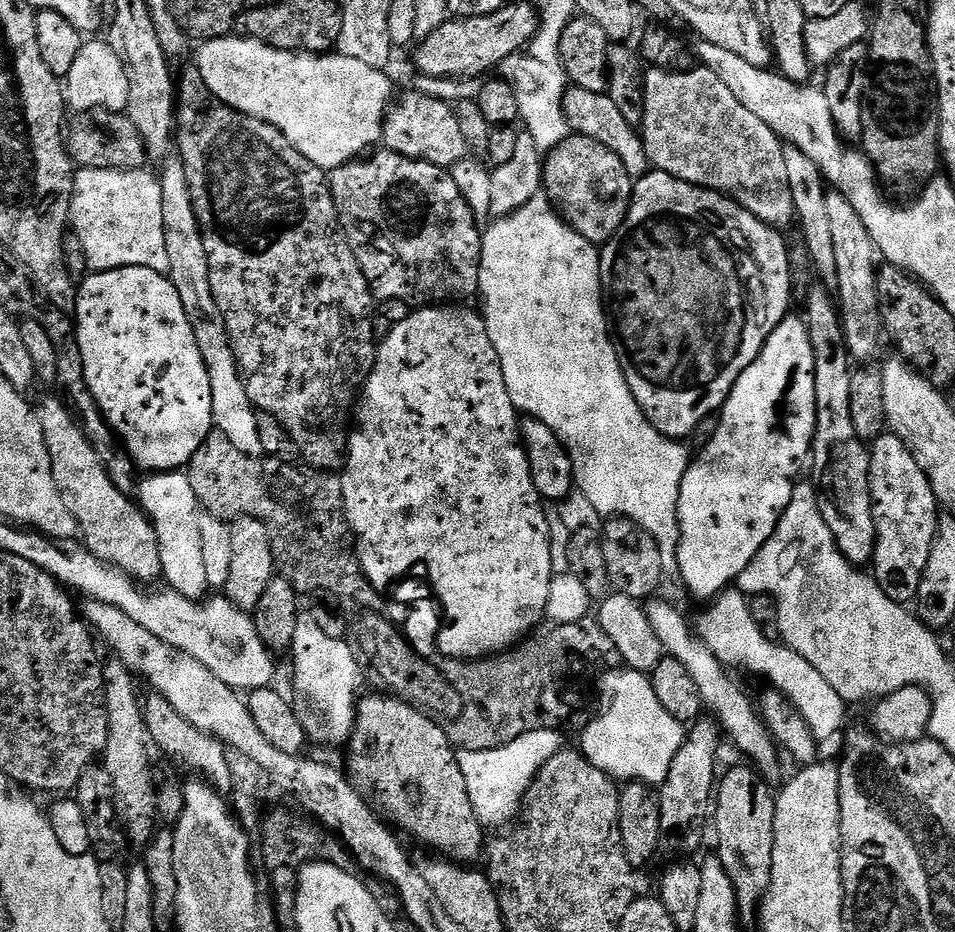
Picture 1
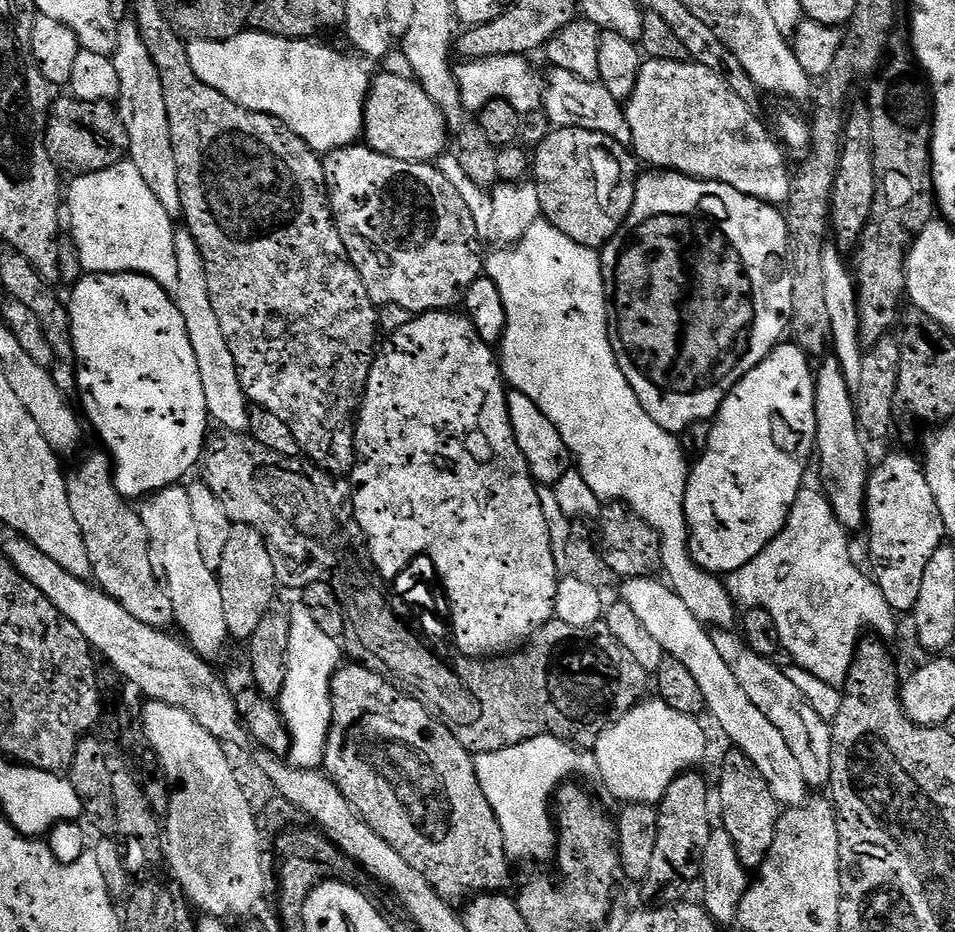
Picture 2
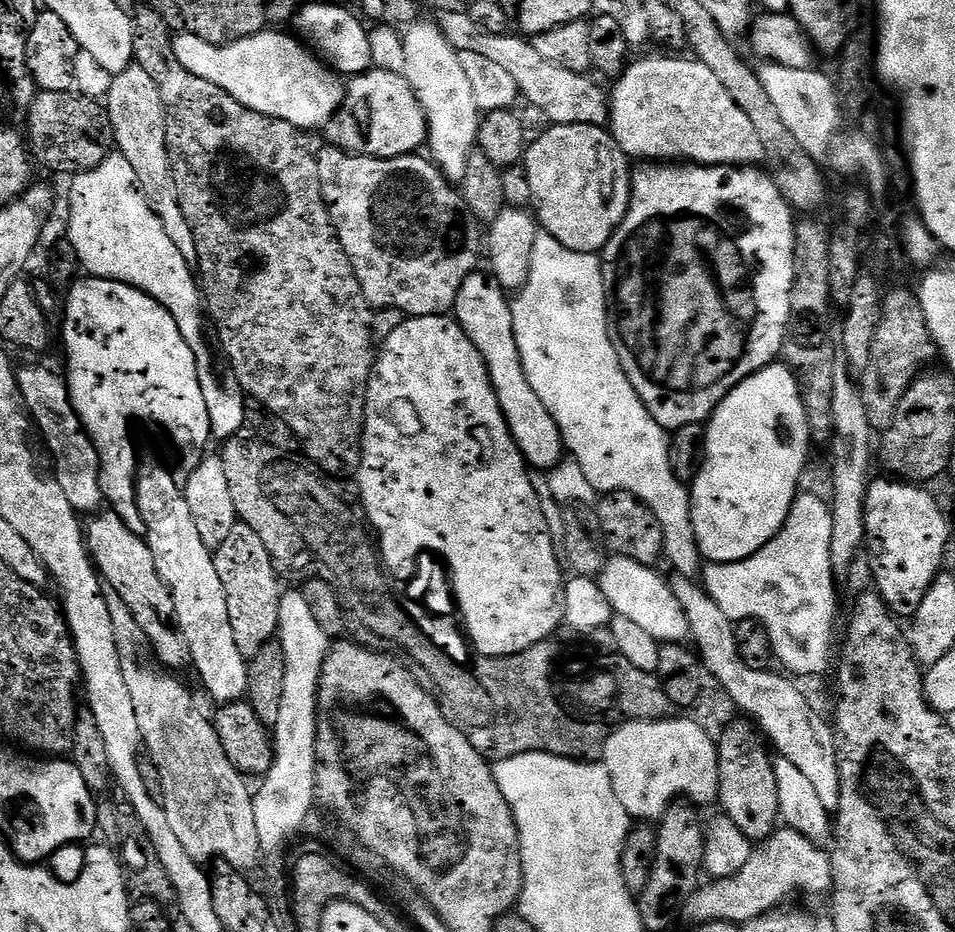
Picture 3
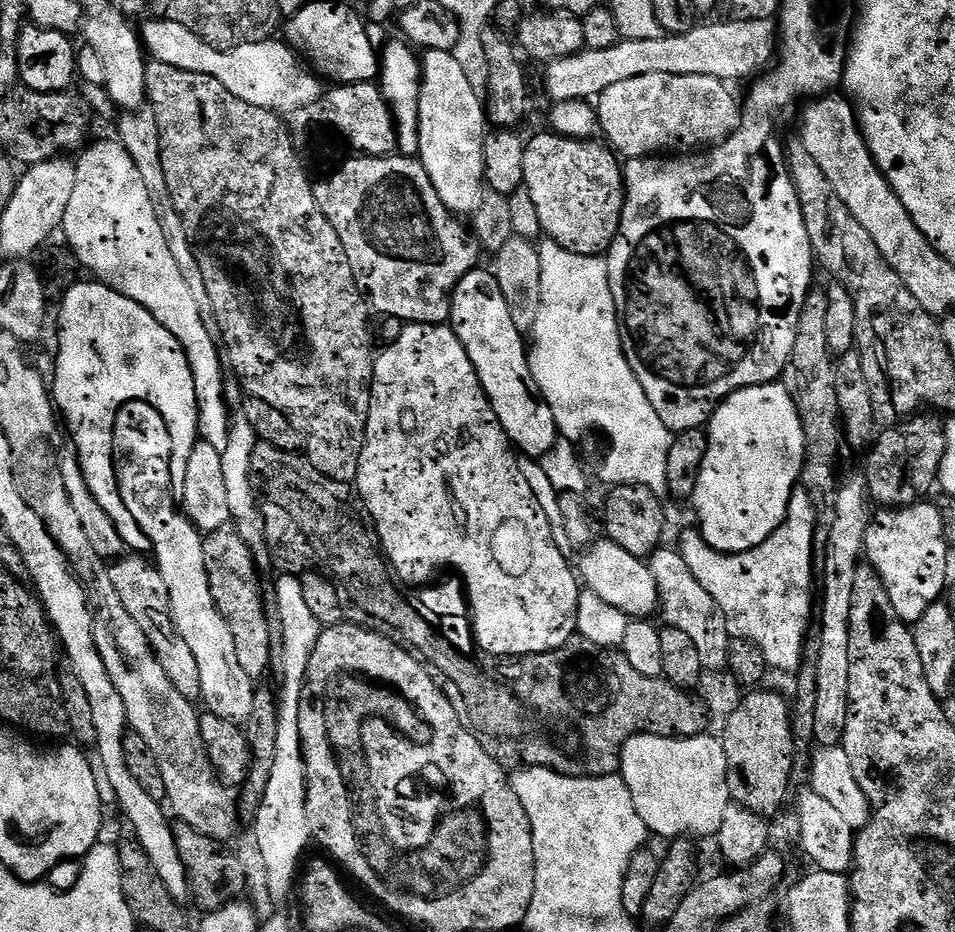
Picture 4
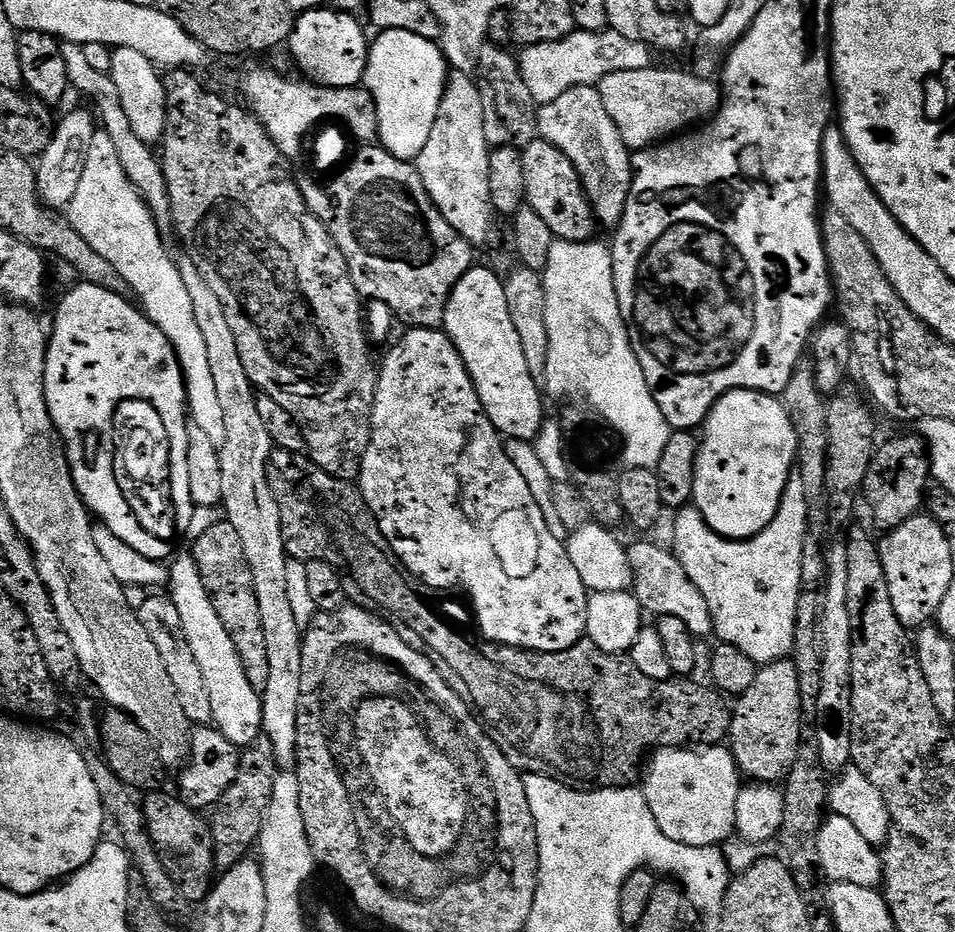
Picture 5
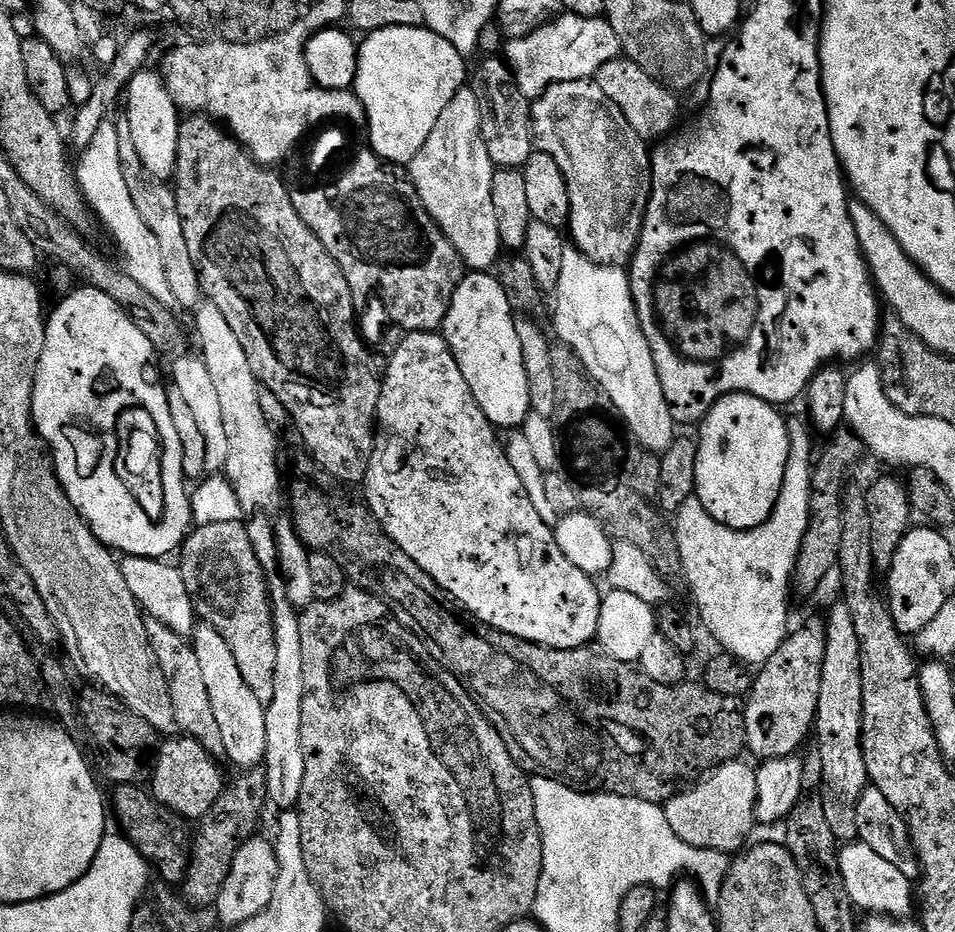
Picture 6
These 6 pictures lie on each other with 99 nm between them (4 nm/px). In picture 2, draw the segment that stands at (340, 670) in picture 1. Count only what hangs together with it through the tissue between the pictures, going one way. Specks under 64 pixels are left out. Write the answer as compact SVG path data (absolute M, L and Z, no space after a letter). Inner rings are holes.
M296 602L290 608L290 654L288 655L288 669L286 670L286 686L282 690L278 707L284 718L284 724L288 733L292 735L292 745L287 754L293 768L315 768L319 769L324 762L324 751L328 741L328 731L332 725L332 676L336 669L341 667L340 660L341 645L330 634L326 634L314 622L310 610L302 602Z

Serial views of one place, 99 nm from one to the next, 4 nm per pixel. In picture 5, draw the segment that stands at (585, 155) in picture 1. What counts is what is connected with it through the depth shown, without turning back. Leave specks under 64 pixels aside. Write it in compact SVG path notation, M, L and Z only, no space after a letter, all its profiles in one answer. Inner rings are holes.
M537 138L523 148L526 169L527 207L533 208L542 217L546 226L550 226L553 237L570 242L591 241L598 231L596 215L592 212L592 204L584 192L584 183L580 180L580 171L550 142Z

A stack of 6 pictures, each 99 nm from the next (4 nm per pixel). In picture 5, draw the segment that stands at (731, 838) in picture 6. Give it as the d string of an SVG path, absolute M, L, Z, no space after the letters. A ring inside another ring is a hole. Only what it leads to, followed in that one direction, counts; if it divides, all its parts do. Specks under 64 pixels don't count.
M689 746L653 751L642 776L644 797L650 806L650 814L654 814L658 826L662 826L662 834L666 834L666 838L674 838L674 842L686 842L686 846L723 845L724 840L733 839L741 787L740 767L737 766L731 751L724 746Z

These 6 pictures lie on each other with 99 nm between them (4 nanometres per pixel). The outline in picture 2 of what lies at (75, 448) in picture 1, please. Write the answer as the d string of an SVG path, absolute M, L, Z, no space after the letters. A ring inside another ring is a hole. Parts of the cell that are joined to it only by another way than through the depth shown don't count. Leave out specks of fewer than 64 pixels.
M107 455L88 456L76 468L76 473L67 477L68 501L70 511L74 514L74 522L78 522L78 530L82 530L82 538L86 542L86 554L90 554L92 567L91 579L110 598L117 600L129 614L134 614L138 622L146 622L146 626L168 630L176 624L174 606L170 602L170 594L164 589L160 579L154 574L154 566L150 562L150 538L146 534L146 526L142 522L139 511L116 488L114 465Z

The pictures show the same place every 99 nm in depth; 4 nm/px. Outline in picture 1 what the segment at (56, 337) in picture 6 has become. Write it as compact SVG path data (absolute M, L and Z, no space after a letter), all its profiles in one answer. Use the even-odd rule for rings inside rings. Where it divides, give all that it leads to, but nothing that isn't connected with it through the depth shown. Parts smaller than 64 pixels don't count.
M111 268L108 272L92 272L83 277L79 281L78 291L76 293L76 311L74 313L74 323L76 325L76 337L78 338L78 346L82 350L82 362L86 370L86 384L90 386L90 394L94 394L94 398L98 402L98 406L102 410L102 414L108 419L108 425L111 426L113 432L116 433L121 445L126 449L129 456L132 457L133 465L137 469L143 470L145 473L151 474L154 472L174 472L183 469L191 462L192 455L204 443L209 435L214 431L212 422L212 386L210 384L210 374L206 370L206 362L202 362L202 354L198 350L198 342L194 338L194 330L190 326L190 318L186 318L186 310L182 306L182 298L178 296L178 290L171 282L171 279L165 273L155 272L149 268Z

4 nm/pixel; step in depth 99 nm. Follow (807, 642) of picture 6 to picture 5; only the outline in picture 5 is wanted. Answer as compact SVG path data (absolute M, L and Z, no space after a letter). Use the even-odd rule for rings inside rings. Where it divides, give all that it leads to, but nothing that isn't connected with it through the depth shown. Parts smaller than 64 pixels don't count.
M788 658L763 665L757 671L750 690L746 690L735 704L731 709L732 757L749 781L779 785L788 779L788 771L794 766L800 749L800 730L804 720L800 669Z

